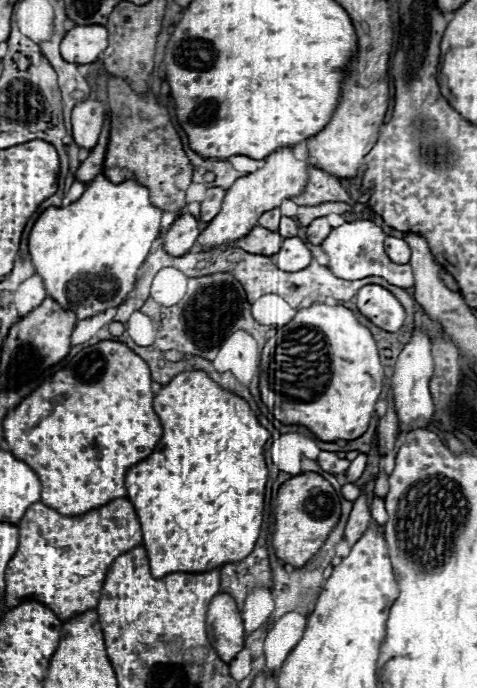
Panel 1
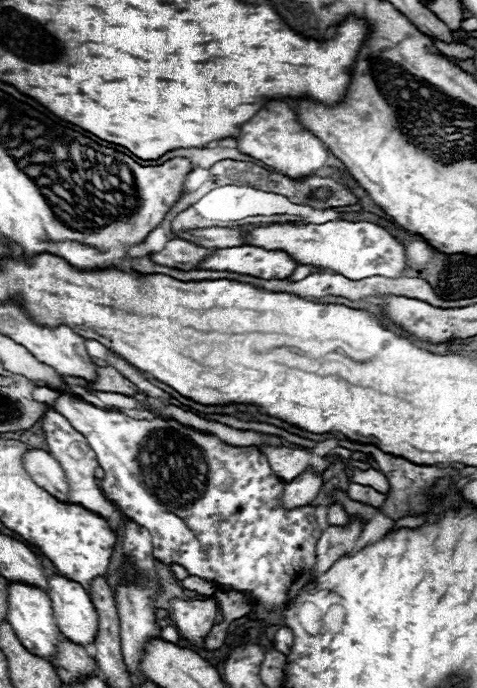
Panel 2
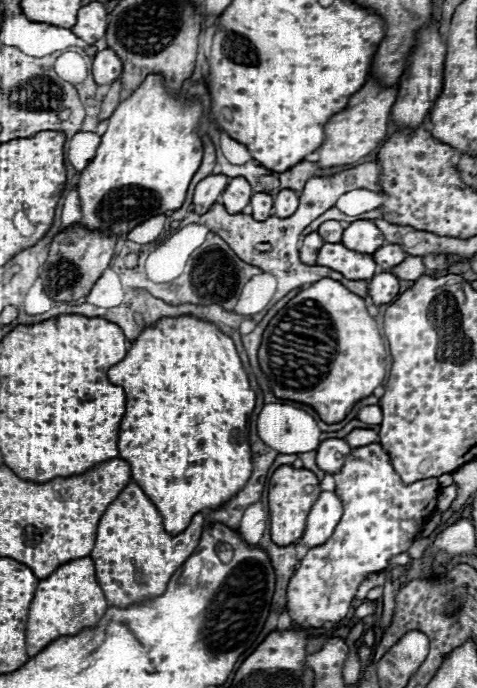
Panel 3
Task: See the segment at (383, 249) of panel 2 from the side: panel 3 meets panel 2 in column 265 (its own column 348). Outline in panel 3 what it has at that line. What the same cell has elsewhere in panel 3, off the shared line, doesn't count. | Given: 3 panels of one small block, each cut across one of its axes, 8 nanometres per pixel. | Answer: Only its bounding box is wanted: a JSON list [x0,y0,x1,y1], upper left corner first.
[342,220,384,254]

